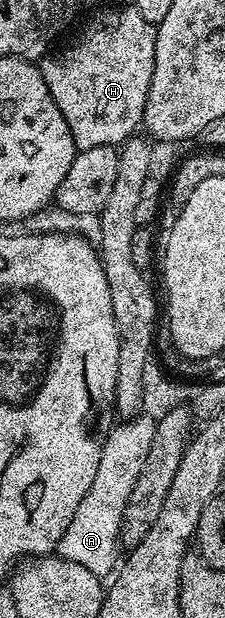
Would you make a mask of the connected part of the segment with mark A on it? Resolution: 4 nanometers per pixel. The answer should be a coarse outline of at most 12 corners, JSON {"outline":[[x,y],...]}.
{"outline":[[156,420],[103,437],[94,482],[55,555],[101,578],[117,567],[130,490]]}

